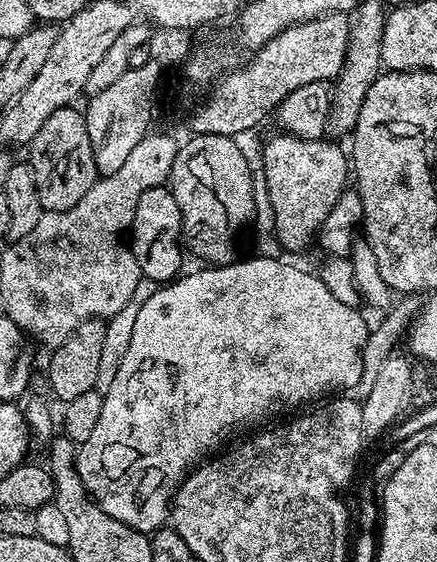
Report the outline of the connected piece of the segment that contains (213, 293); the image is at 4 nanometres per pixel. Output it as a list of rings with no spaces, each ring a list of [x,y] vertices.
[[[254,256],[251,260],[242,258],[232,264],[202,266],[199,272],[188,272],[179,275],[173,282],[159,287],[162,289],[152,293],[146,301],[144,299],[141,301],[130,344],[126,347],[126,353],[122,356],[118,369],[114,371],[113,378],[108,381],[107,388],[110,389],[105,389],[100,422],[96,422],[96,430],[92,430],[92,435],[76,452],[80,478],[98,505],[108,514],[112,514],[112,518],[132,526],[137,532],[147,534],[157,532],[167,523],[174,494],[187,475],[188,469],[197,465],[200,458],[207,454],[217,453],[223,447],[222,439],[233,428],[242,428],[245,424],[258,424],[269,412],[282,412],[285,408],[301,409],[317,401],[319,399],[317,396],[321,392],[334,394],[339,390],[357,389],[362,377],[362,348],[366,345],[368,323],[366,324],[365,318],[358,313],[360,311],[357,307],[338,302],[318,274],[313,271],[305,272],[294,264],[281,264],[270,256]]]

